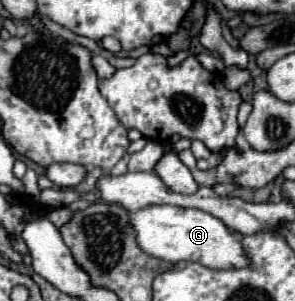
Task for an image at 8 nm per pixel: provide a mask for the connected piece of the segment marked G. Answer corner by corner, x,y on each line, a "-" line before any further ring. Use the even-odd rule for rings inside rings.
148,205
130,213
130,225
136,231
136,243
144,253
166,259
170,263
200,261
206,267
216,269
244,267
244,263
248,263
248,259
244,259
244,251
240,251
240,239
236,239
236,233
230,231
220,219
200,209
184,209
176,205

